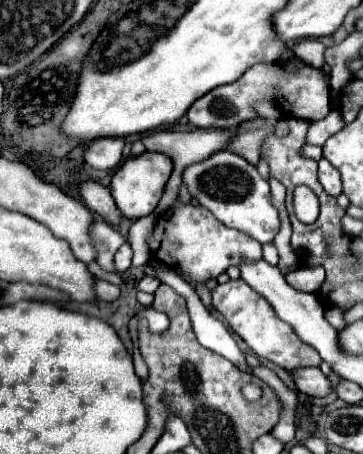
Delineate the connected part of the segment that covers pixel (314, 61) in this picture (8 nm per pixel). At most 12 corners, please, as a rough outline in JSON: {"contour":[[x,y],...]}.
{"contour":[[301,40],[292,49],[313,68],[325,64],[325,46],[319,40]]}

